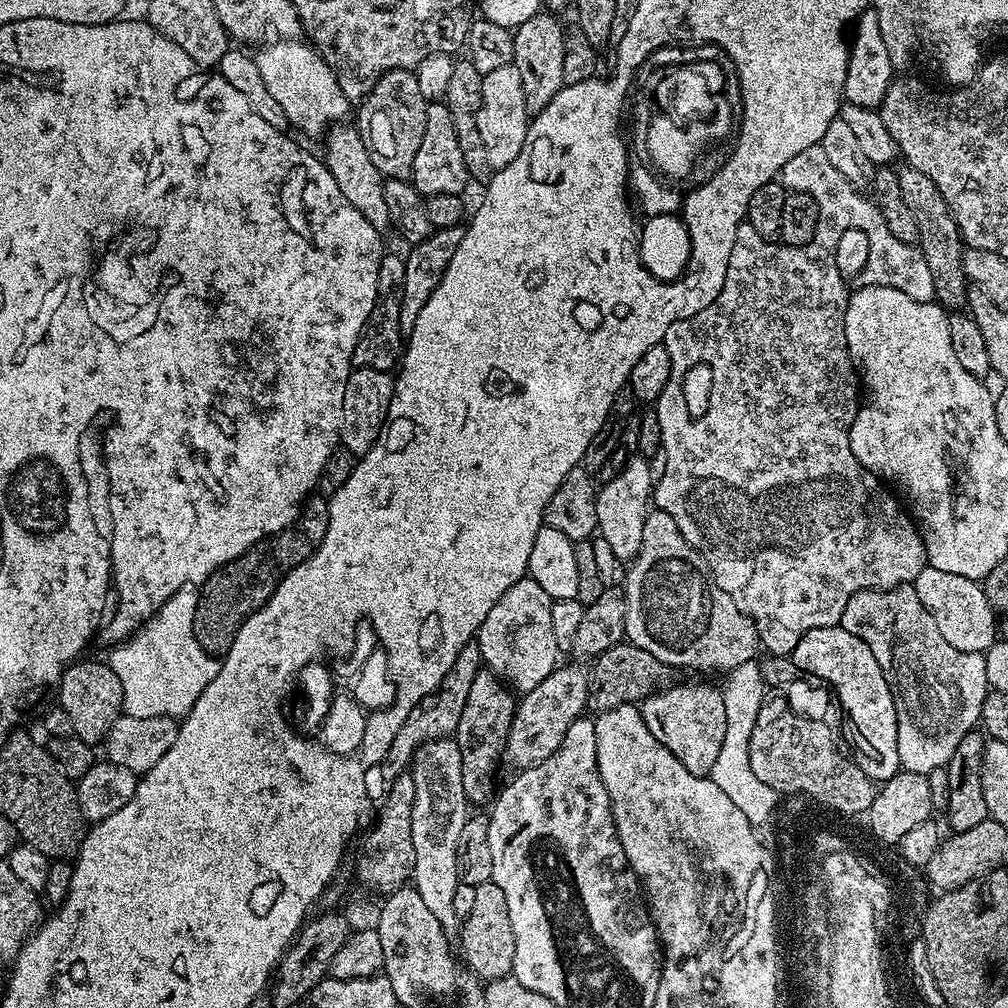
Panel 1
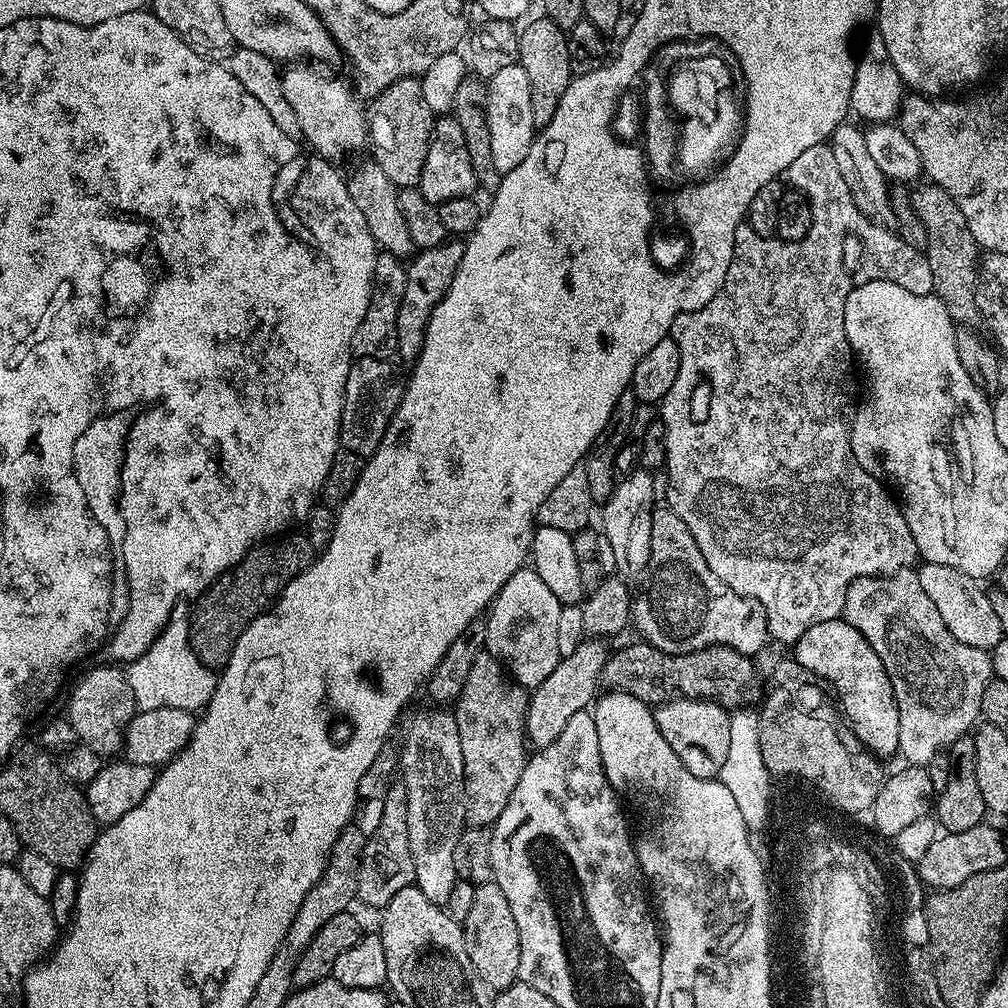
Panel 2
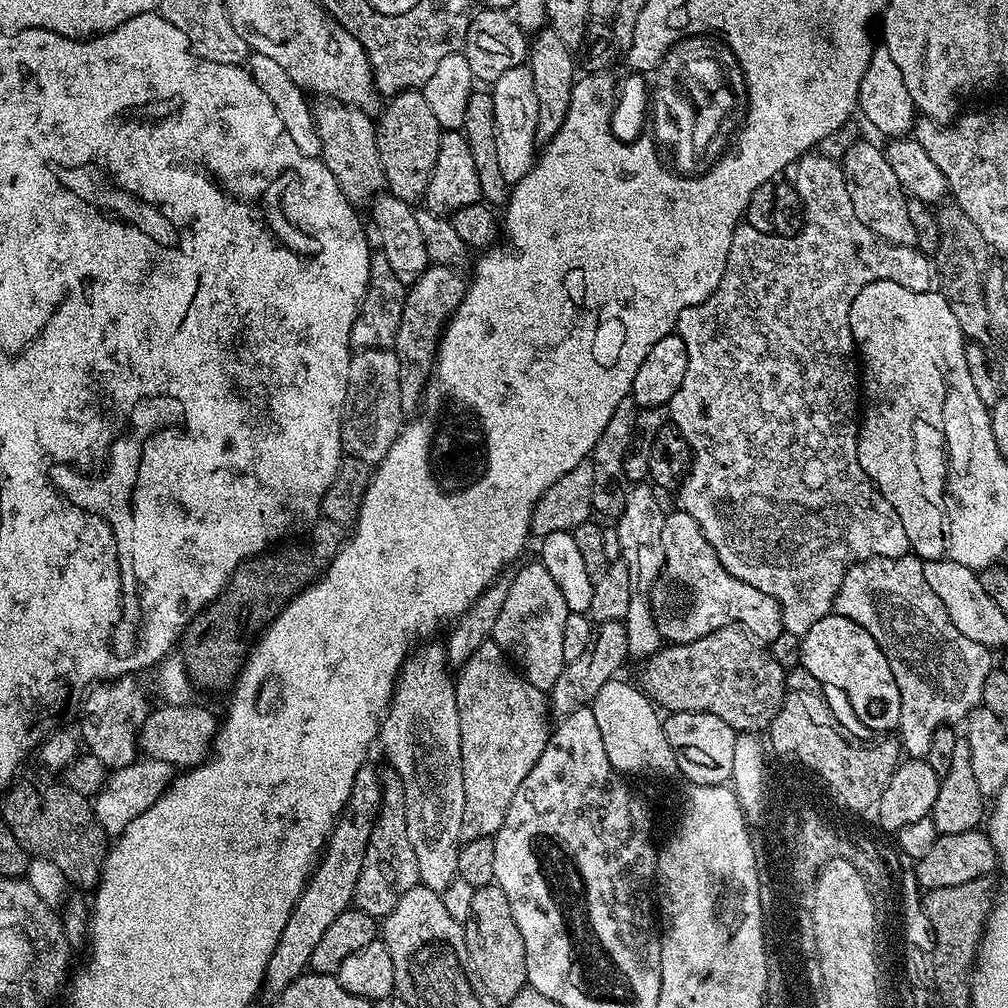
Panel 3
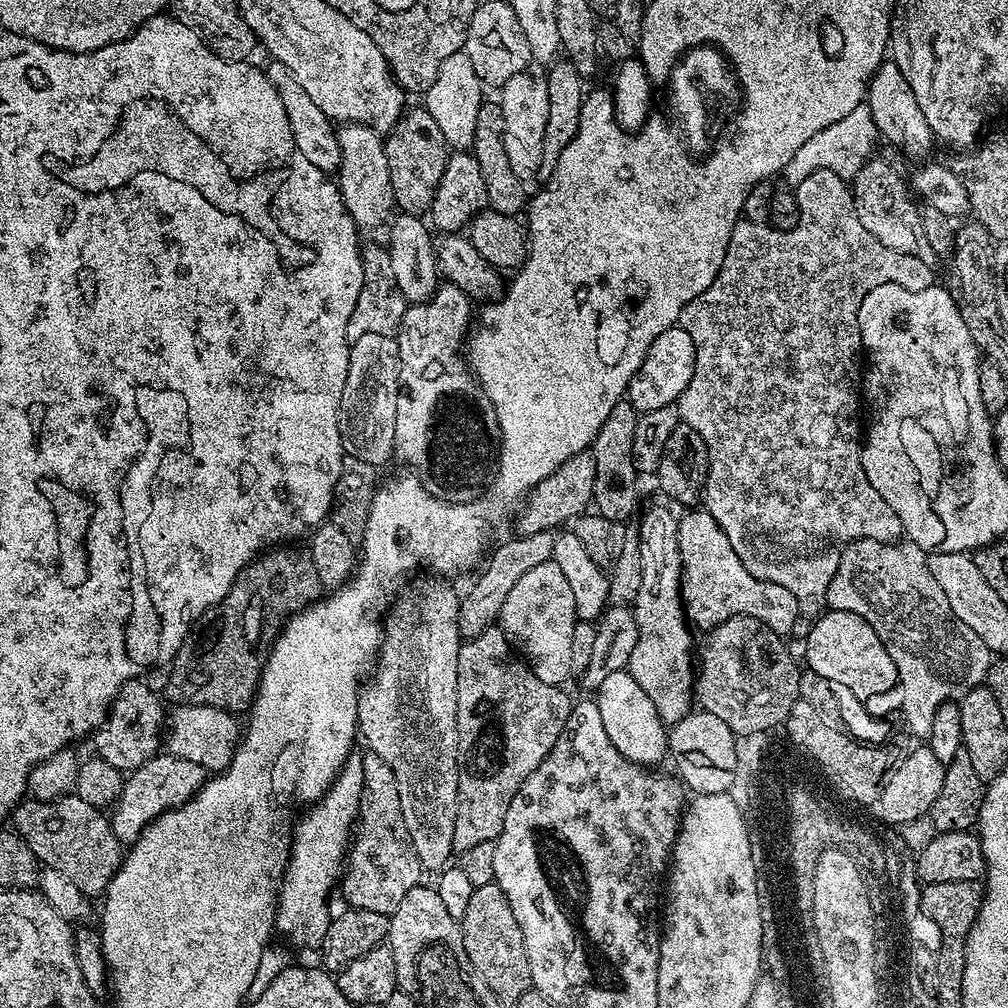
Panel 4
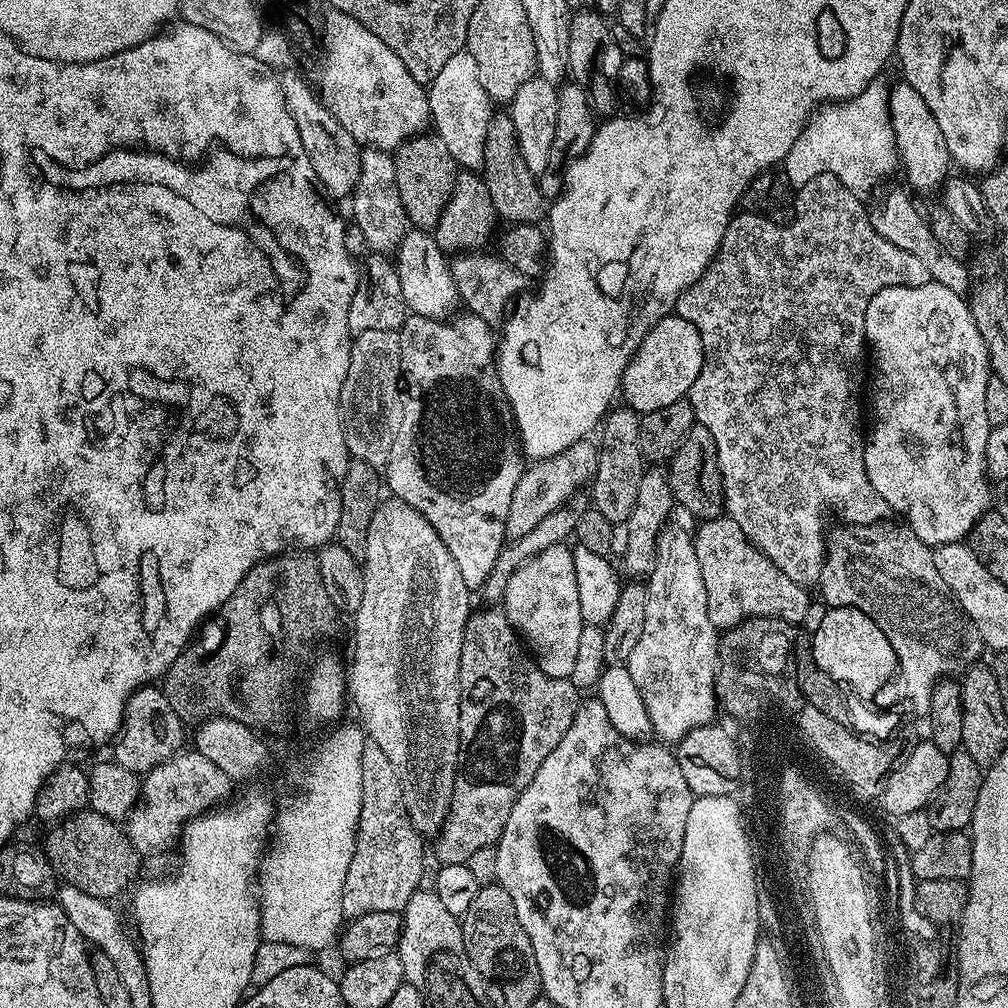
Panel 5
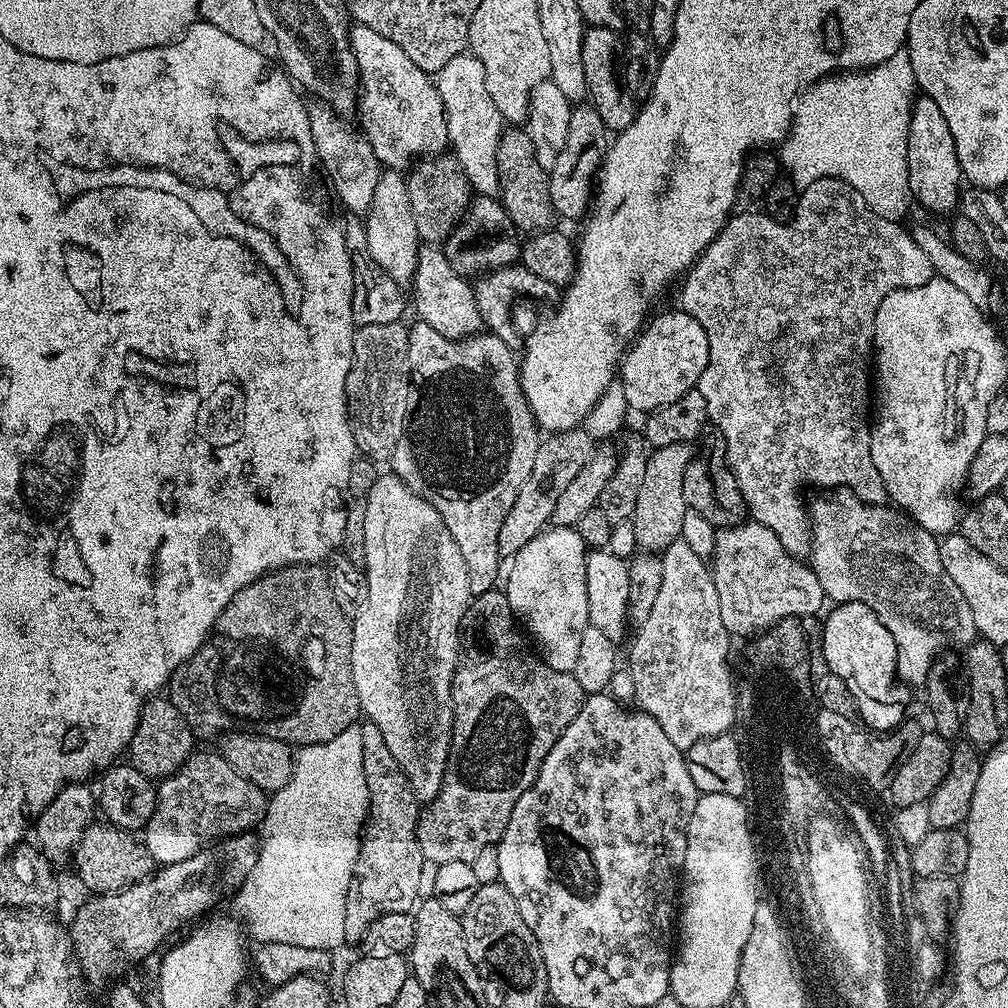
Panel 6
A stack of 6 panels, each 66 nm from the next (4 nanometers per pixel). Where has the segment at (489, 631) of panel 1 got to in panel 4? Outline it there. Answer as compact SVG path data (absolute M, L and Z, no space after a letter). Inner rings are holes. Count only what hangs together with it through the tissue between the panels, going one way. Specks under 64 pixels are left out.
M551 559L535 566L519 578L511 587L506 602L502 605L498 626L504 631L513 649L526 661L529 668L542 682L567 685L568 676L573 675L572 659L574 626L578 623L574 593L566 574Z

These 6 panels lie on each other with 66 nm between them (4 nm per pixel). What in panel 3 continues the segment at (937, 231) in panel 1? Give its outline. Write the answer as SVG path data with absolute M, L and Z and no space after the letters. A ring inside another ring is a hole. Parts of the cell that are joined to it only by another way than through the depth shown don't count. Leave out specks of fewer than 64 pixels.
M954 202L945 203L936 212L936 221L940 231L940 245L934 253L934 267L939 291L946 298L954 318L958 318L958 326L964 331L965 337L989 350L995 349L995 344L1001 343L1002 337L992 319L990 303L984 297L983 272L988 264L990 246L986 238L982 238L982 230L978 230L973 220Z

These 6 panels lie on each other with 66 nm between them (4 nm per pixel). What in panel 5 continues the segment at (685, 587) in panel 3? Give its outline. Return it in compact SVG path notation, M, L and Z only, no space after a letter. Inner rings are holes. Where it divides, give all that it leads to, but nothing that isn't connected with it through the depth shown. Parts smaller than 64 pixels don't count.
M726 514L715 516L713 520L700 520L694 528L698 566L702 570L702 582L706 586L708 613L710 620L718 630L727 630L748 619L749 616L770 616L797 622L808 612L809 589L803 584L794 582L770 562L766 553L761 552L742 534L738 525Z

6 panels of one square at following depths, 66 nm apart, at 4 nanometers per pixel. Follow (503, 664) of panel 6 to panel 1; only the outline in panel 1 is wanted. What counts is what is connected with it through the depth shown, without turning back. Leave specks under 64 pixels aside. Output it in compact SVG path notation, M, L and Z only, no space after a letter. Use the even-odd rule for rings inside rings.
M481 670L471 683L470 694L467 695L466 706L462 709L462 716L458 720L454 735L458 750L462 754L464 775L462 786L469 805L476 806L484 803L487 805L493 799L492 779L496 776L496 767L500 762L502 764L517 701L517 697L509 691L504 681L487 670Z

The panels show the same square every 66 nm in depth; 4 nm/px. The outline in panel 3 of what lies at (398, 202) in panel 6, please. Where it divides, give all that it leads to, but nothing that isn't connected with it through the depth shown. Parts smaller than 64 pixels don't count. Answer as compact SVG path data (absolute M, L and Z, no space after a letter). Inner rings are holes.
M324 102L321 108L315 109L316 132L320 136L320 151L324 165L334 174L342 194L353 206L367 205L377 194L385 191L384 171L382 170L382 158L378 154L378 142L376 141L376 124L369 113L360 108L353 108L350 104L337 104Z

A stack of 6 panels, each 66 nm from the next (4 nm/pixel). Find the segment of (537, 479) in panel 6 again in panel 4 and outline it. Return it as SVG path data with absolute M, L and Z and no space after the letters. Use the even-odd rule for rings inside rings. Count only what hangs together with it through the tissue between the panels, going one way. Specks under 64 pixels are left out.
M590 450L574 454L574 458L562 462L562 466L554 470L554 474L542 478L542 482L538 482L538 486L534 486L528 493L527 500L515 517L514 528L515 524L517 528L515 531L521 536L526 536L560 530L577 516L585 515L593 503L595 474L595 458Z

